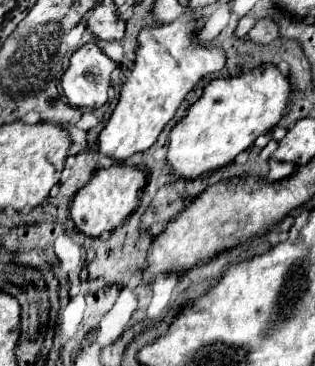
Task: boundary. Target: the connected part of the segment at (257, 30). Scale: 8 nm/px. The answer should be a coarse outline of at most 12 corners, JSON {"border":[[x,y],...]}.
{"border":[[262,19],[244,39],[268,45],[278,39],[278,27],[272,19]]}

